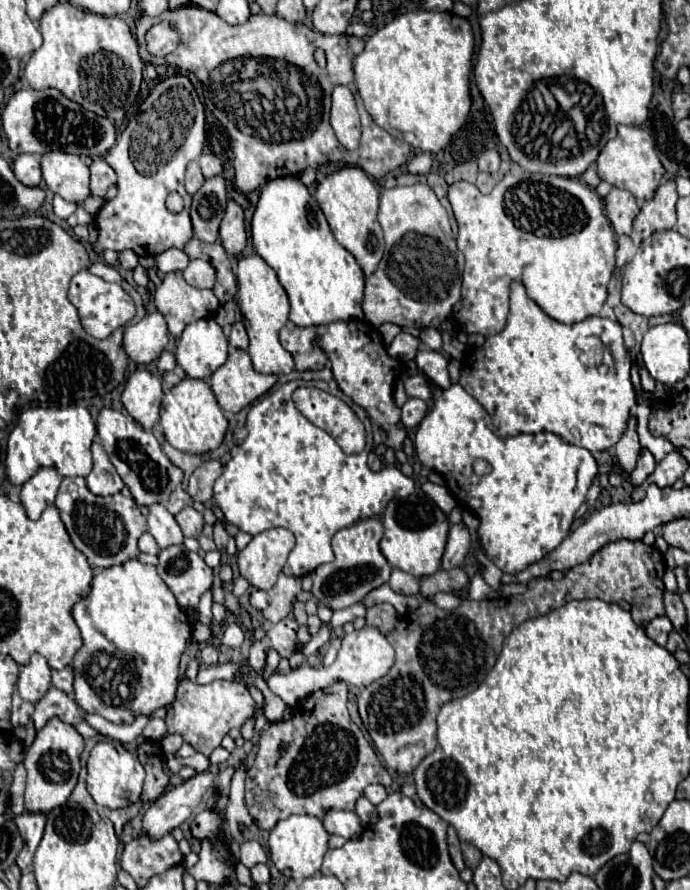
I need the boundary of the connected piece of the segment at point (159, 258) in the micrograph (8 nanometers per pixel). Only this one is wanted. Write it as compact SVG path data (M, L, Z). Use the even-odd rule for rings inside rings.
M172 247L172 249L162 251L160 255L154 255L154 261L162 273L170 273L170 271L184 271L190 259L182 249Z

